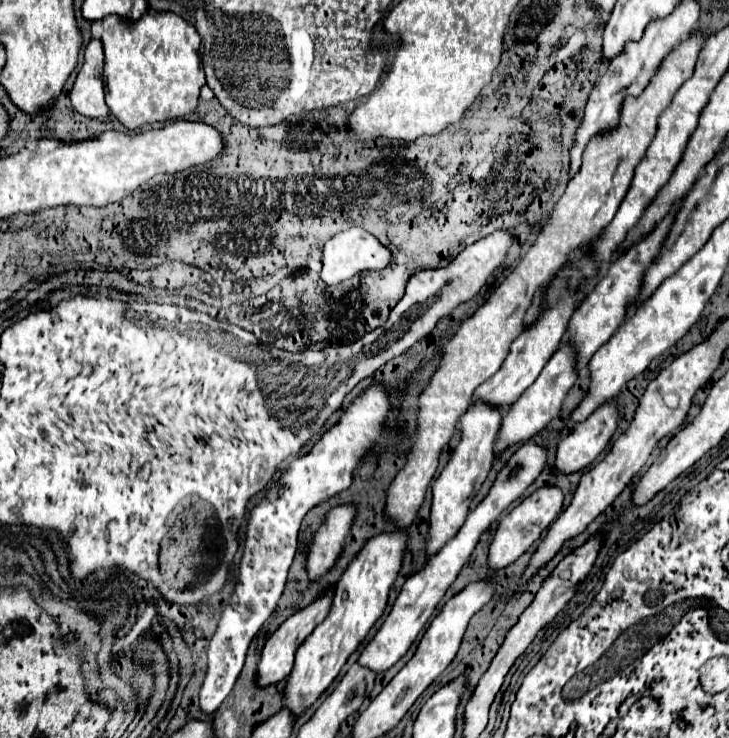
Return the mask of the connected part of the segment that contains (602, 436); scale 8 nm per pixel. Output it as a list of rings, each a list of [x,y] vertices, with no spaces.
[[[605,403],[559,441],[553,473],[569,475],[591,465],[617,429],[617,403]]]

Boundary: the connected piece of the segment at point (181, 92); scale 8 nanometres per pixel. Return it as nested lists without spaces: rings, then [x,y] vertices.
[[[147,13],[137,23],[125,21],[117,15],[109,15],[103,19],[103,35],[105,47],[105,67],[103,67],[103,83],[105,83],[105,99],[111,113],[121,121],[127,129],[139,129],[145,123],[163,123],[175,121],[195,111],[199,101],[199,91],[205,85],[203,63],[199,59],[201,37],[193,25],[175,13]]]

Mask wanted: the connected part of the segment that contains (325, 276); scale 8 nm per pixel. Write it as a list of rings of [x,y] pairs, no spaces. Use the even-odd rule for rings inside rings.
[[[351,227],[339,235],[335,235],[333,239],[329,239],[323,247],[323,269],[321,269],[321,279],[325,285],[339,285],[347,279],[351,279],[353,275],[367,271],[367,269],[383,269],[387,267],[391,259],[391,253],[373,237],[369,235],[365,229],[361,227]]]

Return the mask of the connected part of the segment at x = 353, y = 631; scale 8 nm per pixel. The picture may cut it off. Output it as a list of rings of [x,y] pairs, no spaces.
[[[381,533],[365,543],[361,553],[353,559],[349,569],[337,583],[329,615],[315,627],[315,631],[297,649],[295,667],[285,681],[283,709],[287,709],[295,719],[301,717],[335,681],[341,667],[349,655],[359,647],[375,621],[383,615],[387,605],[389,587],[393,585],[399,569],[403,551],[407,545],[407,535],[403,533]]]

